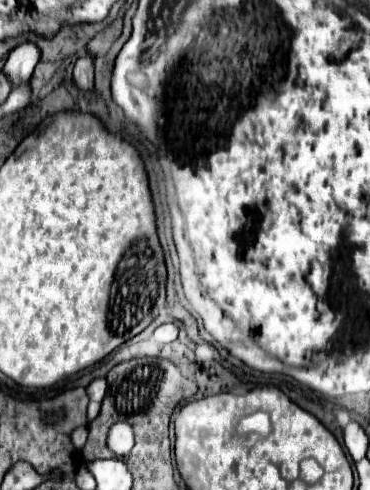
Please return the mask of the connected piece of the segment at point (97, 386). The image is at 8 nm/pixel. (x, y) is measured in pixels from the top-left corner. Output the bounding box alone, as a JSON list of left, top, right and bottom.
[87,379,107,403]

